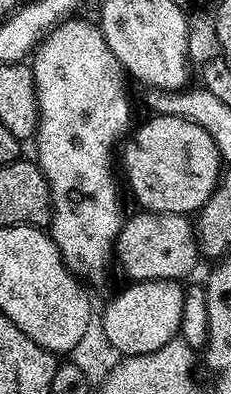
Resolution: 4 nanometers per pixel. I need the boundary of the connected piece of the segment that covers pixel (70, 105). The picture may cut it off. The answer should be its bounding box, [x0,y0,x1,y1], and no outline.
[31,16,131,283]

